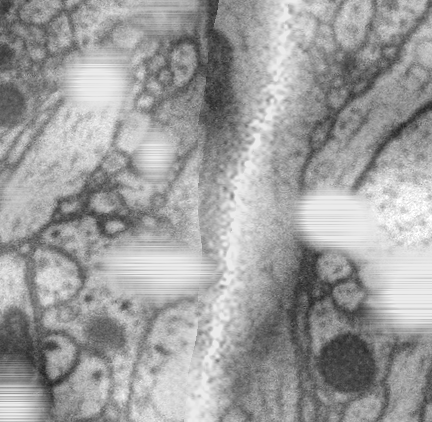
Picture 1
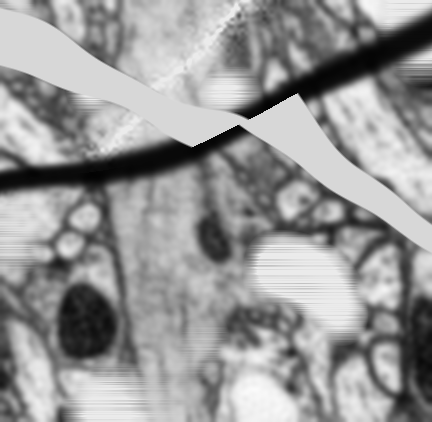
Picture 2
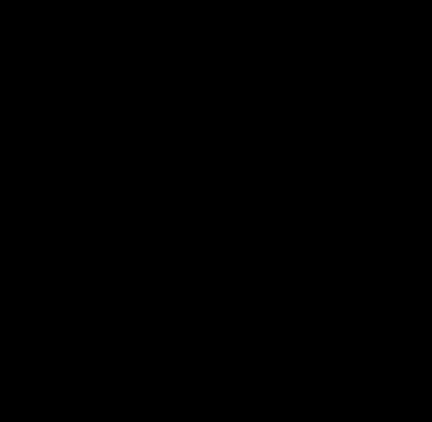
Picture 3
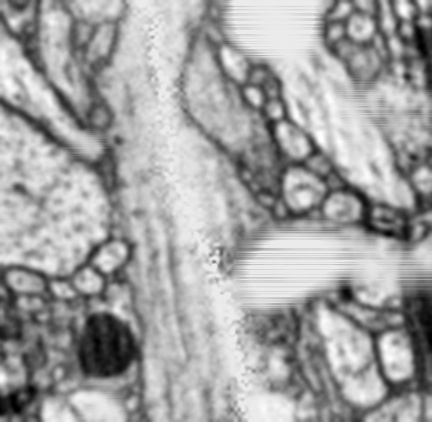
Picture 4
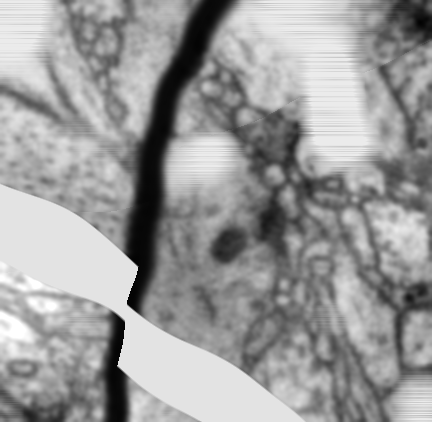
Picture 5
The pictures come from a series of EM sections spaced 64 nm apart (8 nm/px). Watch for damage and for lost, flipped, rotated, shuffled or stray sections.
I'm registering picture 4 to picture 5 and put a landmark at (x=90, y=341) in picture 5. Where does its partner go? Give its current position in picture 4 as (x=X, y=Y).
(x=57, y=324)

